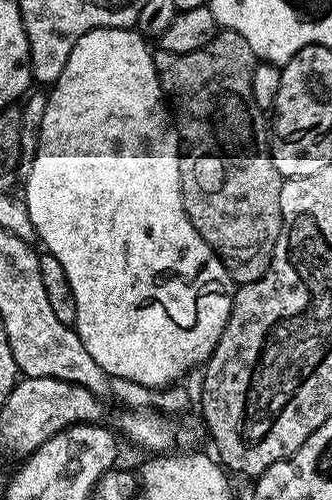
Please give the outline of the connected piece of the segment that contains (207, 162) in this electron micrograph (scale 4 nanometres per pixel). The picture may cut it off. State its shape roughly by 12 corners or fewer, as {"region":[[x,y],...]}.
{"region":[[247,39],[153,53],[183,207],[238,286],[267,271],[282,176]]}

